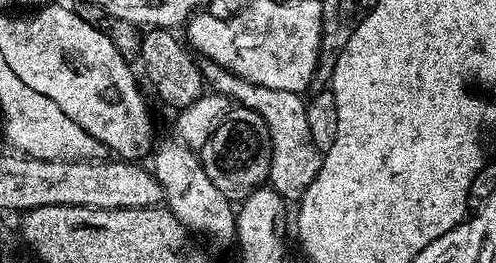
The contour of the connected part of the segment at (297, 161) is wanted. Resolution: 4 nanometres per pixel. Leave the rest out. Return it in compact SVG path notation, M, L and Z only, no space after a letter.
M209 64L203 71L206 83L216 93L225 94L238 107L254 110L259 112L259 116L263 116L263 124L267 124L271 136L271 168L268 183L285 201L300 201L301 196L318 175L324 158L315 140L311 140L311 127L307 125L306 99L295 92L283 92L249 82L221 66Z

